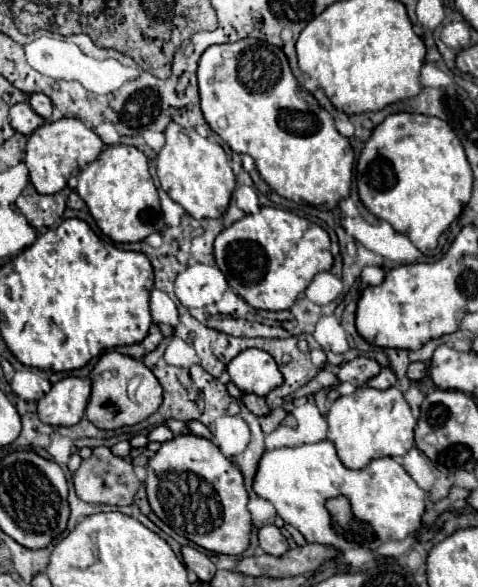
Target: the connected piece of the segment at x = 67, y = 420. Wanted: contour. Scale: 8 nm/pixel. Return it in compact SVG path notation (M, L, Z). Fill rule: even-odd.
M68 376L52 386L48 394L38 400L38 414L50 426L74 426L82 420L92 384L88 378Z

